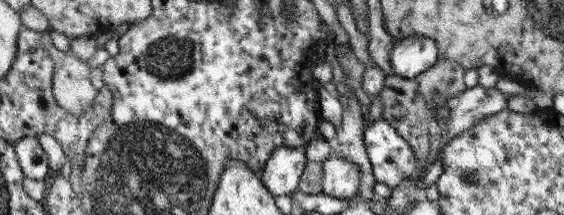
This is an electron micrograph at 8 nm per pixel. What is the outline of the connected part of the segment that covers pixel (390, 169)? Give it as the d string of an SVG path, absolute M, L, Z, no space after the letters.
M386 120L368 124L363 142L377 182L395 188L417 171L411 146Z

